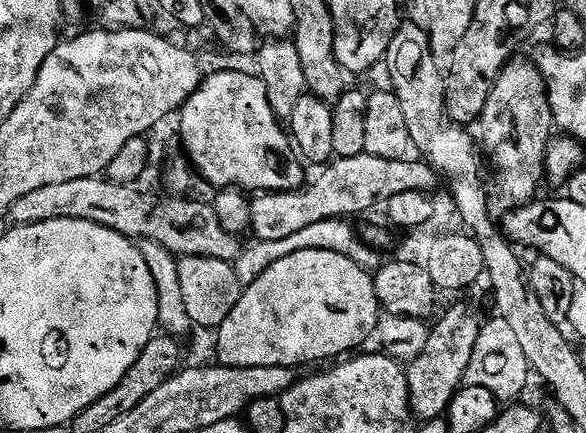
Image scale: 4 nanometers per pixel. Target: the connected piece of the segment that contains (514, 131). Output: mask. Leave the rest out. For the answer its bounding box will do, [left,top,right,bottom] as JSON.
[479,55,555,207]

